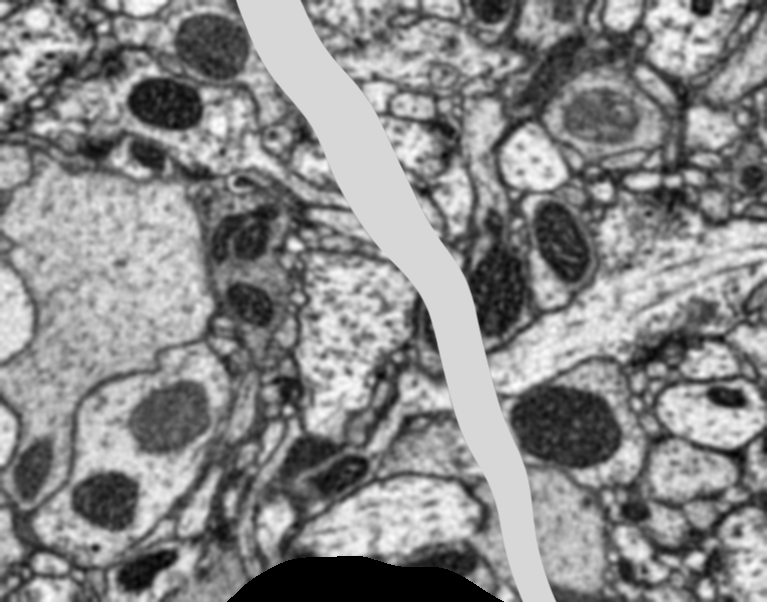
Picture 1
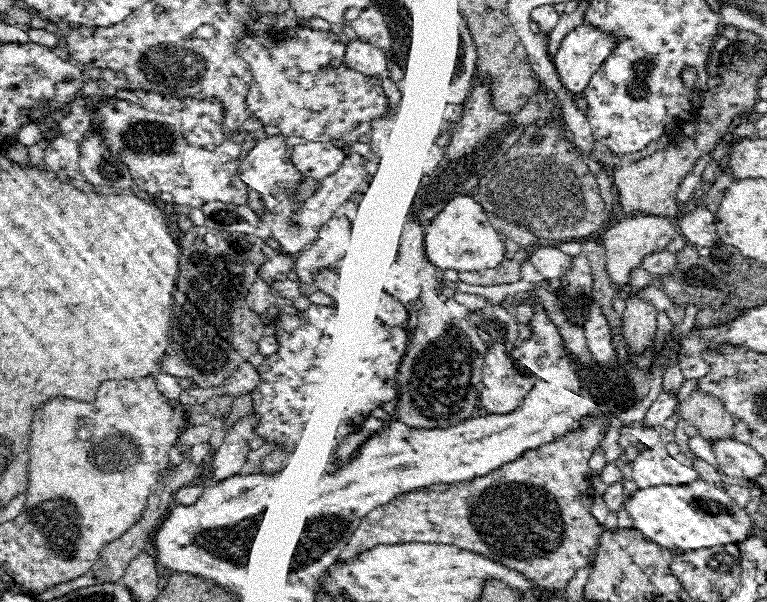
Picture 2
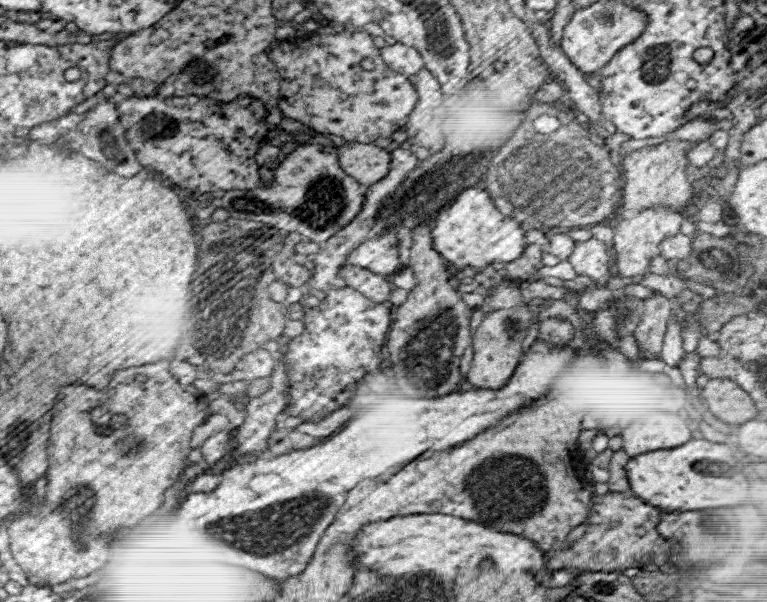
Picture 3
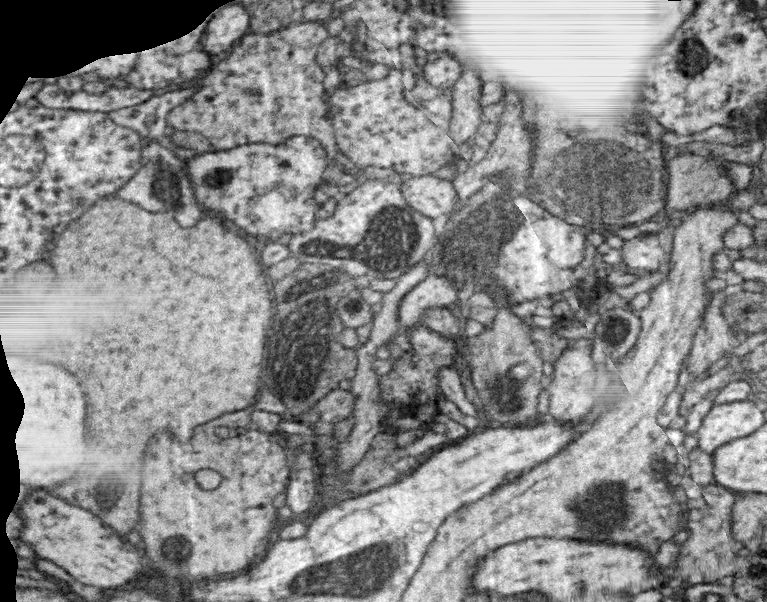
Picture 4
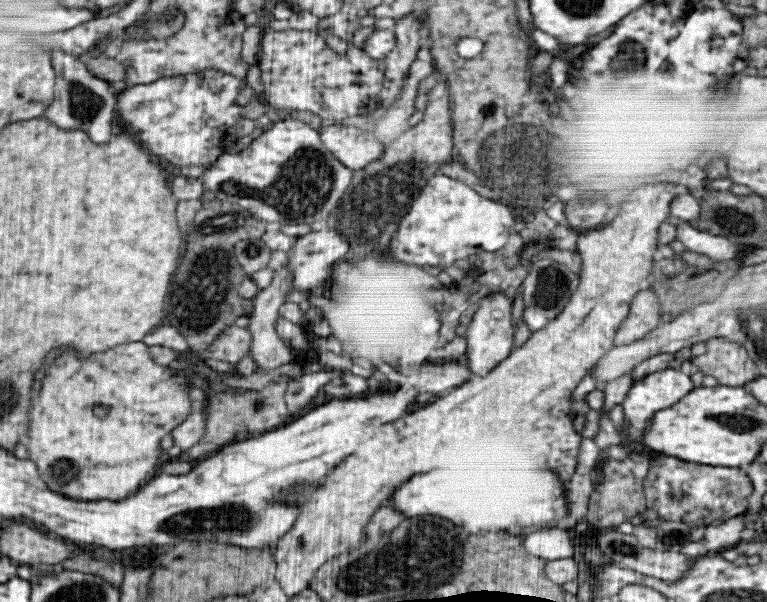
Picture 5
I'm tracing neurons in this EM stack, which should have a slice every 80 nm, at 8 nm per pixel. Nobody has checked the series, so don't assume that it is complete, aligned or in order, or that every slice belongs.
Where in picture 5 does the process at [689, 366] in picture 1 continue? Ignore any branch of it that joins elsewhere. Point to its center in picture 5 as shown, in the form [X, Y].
[662, 389]

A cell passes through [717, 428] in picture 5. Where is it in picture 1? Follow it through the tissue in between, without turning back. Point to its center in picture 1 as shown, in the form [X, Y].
[725, 416]

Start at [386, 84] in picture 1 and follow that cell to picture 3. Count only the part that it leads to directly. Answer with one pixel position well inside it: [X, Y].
[312, 196]

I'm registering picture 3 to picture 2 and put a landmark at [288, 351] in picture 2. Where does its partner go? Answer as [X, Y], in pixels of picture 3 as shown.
[303, 336]

